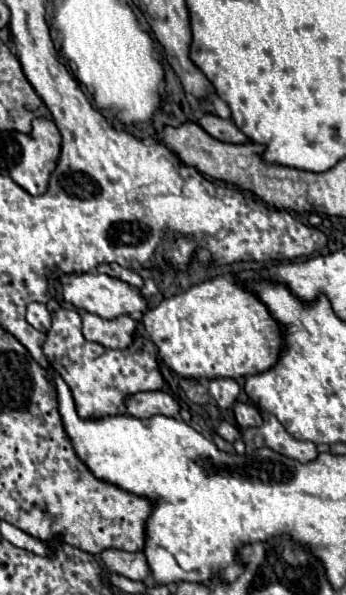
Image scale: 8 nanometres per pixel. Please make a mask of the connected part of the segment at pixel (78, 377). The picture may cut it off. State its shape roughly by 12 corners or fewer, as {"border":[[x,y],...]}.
{"border":[[76,309],[52,313],[44,355],[84,419],[122,415],[124,395],[160,391],[156,347],[84,339]]}

